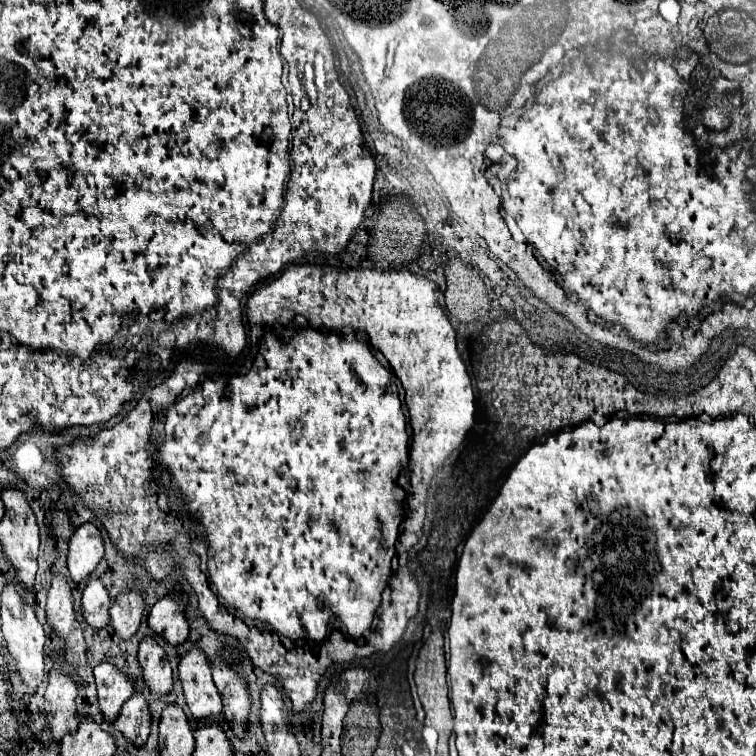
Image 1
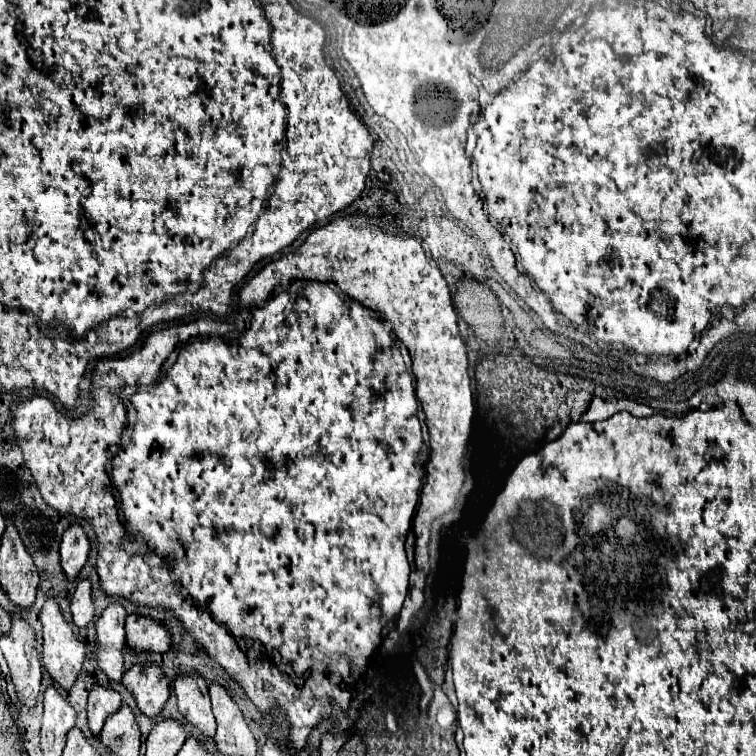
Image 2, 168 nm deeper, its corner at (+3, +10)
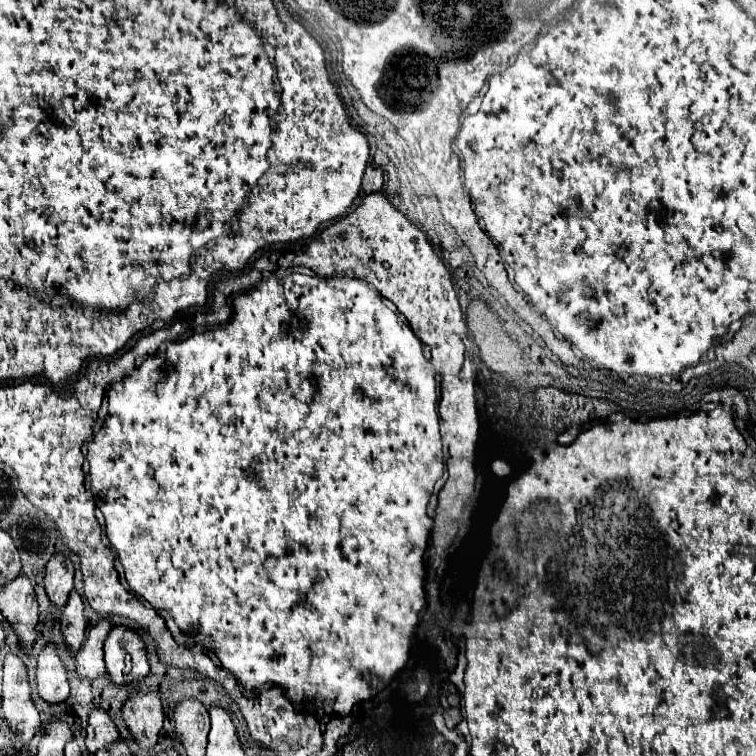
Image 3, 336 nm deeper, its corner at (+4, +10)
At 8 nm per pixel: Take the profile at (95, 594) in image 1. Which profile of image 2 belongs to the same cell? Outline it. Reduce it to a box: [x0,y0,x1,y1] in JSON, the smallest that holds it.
[70,580,94,628]

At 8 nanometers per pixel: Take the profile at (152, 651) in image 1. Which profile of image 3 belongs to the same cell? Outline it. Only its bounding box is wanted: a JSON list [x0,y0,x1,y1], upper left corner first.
[123,690,165,748]

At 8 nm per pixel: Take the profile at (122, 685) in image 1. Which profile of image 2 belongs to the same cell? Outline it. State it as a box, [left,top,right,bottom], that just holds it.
[88,686,122,736]

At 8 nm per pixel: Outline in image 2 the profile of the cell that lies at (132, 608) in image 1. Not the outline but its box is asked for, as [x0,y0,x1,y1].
[96,602,126,682]

